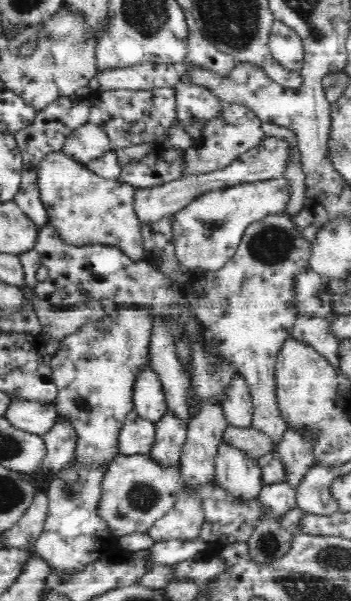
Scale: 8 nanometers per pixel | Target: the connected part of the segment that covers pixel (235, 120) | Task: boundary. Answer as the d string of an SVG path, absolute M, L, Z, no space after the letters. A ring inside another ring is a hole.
M219 102L220 112L202 130L202 139L196 142L196 146L188 148L184 152L183 176L194 176L194 174L210 174L216 170L226 168L233 159L240 154L254 148L262 142L264 131L262 121L256 113L238 103Z

